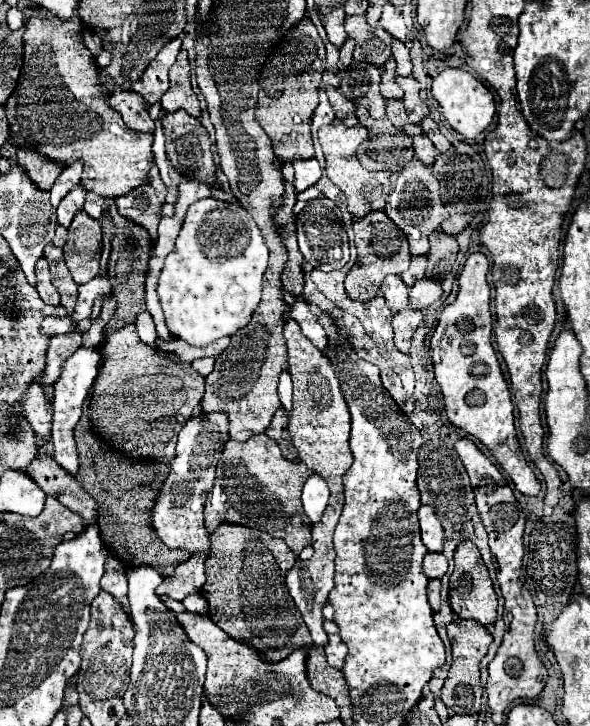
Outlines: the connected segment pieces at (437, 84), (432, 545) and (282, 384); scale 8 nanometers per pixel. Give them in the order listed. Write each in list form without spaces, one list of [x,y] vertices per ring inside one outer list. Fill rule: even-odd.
[[[459,68],[443,70],[433,80],[431,94],[439,102],[449,126],[465,138],[477,138],[493,122],[493,116],[495,116],[493,94],[489,92],[489,88],[483,82],[479,82],[475,76],[471,76],[465,70],[459,70]]]
[[[421,506],[417,516],[419,516],[423,544],[427,546],[429,552],[441,552],[443,550],[443,528],[435,516],[435,510],[431,506]]]
[[[283,374],[279,378],[279,398],[283,402],[285,412],[291,410],[291,396],[293,396],[293,392],[291,392],[291,376],[289,374]]]

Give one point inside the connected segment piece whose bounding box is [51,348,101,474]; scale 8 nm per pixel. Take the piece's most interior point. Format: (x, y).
(78, 374)

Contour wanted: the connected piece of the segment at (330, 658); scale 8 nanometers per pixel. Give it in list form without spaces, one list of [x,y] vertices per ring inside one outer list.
[[[337,634],[329,636],[329,642],[325,646],[325,656],[327,656],[327,662],[331,666],[343,668],[343,662],[345,662],[345,656],[347,656],[347,646],[341,642],[341,638]]]

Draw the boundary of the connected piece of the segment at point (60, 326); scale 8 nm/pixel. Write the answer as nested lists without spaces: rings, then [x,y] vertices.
[[[65,316],[65,318],[45,318],[45,322],[41,324],[41,328],[49,336],[65,334],[65,332],[73,332],[75,330],[75,326],[73,326],[73,322],[71,322],[69,316]]]

